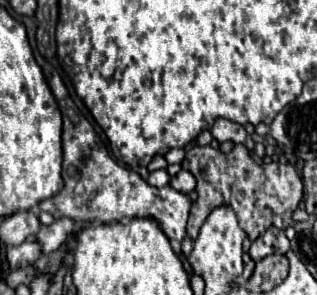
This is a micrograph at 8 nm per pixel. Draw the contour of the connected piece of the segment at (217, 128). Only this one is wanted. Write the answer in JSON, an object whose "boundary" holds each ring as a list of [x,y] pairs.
{"boundary":[[[216,119],[214,127],[212,127],[212,135],[214,139],[218,139],[220,143],[224,141],[234,141],[234,143],[246,143],[248,133],[242,125],[230,121],[230,119]]]}

